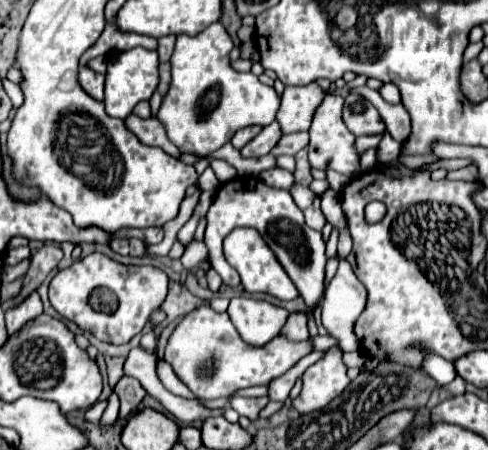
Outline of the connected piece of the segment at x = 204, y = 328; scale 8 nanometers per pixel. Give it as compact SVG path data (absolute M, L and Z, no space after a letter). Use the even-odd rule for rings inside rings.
M202 305L188 313L174 329L166 345L166 363L172 365L178 379L200 399L230 397L238 389L268 385L272 379L284 375L304 355L312 353L312 341L290 341L286 335L274 337L262 347L248 345L234 329L228 313L216 313Z

